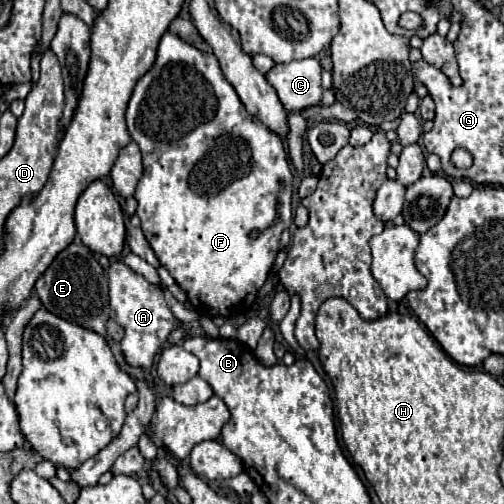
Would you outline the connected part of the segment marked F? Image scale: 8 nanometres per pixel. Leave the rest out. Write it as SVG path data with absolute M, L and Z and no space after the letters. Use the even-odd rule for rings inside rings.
M165 32L161 36L155 64L151 66L151 70L145 76L139 78L139 82L133 90L133 96L131 96L129 106L127 106L127 128L129 128L131 138L141 148L143 166L145 166L143 178L139 180L137 190L135 190L135 198L139 202L137 216L141 218L143 234L145 234L147 242L151 244L155 256L159 258L161 266L165 266L169 270L169 274L175 278L175 282L187 292L187 298L195 306L199 316L207 316L207 318L227 316L227 318L231 318L231 316L237 316L237 314L245 314L251 308L251 304L255 302L255 296L257 296L259 288L263 286L263 282L267 280L267 274L269 274L269 270L275 262L275 256L279 252L279 236L281 236L283 228L291 226L291 222L293 222L293 212L291 212L293 174L289 170L289 162L287 162L287 154L283 150L281 138L275 132L271 132L257 116L253 116L245 110L243 102L239 100L235 88L223 76L219 62L213 54L197 50L195 46L183 42L177 34L171 34L171 32ZM219 110L229 110L229 120ZM217 114L219 114L219 122L211 122ZM253 232L257 232L255 238L251 236Z

